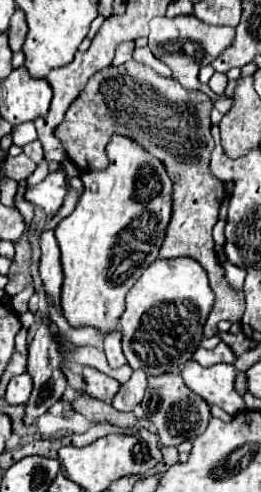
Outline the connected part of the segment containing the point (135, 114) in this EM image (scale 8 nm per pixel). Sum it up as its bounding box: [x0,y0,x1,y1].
[54,60,244,336]

